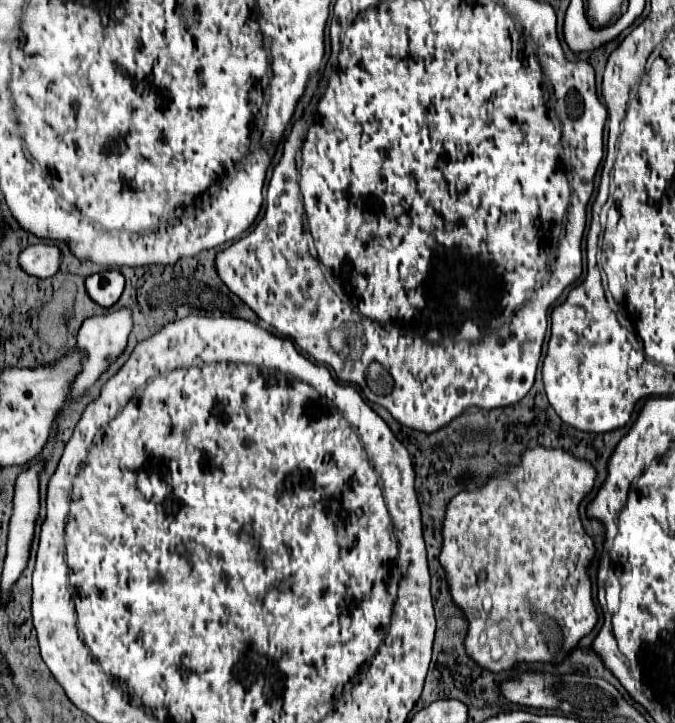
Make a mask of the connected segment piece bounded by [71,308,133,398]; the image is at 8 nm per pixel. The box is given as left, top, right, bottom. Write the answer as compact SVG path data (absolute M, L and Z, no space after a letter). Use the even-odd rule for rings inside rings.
M127 308L115 312L115 314L103 314L103 316L93 316L93 318L87 318L81 328L79 328L79 334L77 334L77 348L83 350L87 356L81 360L81 372L75 376L73 380L73 386L71 386L71 392L73 392L73 398L85 394L85 390L99 378L101 372L107 370L109 366L109 360L117 360L121 356L121 352L125 350L127 346L127 336L131 332L131 312Z

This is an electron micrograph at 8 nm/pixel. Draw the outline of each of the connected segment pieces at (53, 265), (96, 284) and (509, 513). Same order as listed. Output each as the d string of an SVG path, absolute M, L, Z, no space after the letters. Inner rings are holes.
M35 244L27 246L19 254L19 266L23 272L35 278L49 278L59 270L61 262L61 252L53 244Z
M119 270L97 272L85 280L85 288L87 288L89 298L95 300L103 308L111 308L119 300L123 286L125 286L125 280Z
M537 446L523 454L519 466L511 466L505 472L499 470L499 474L483 488L459 492L455 498L451 498L443 522L443 550L439 560L447 572L451 596L469 620L469 632L465 638L467 654L479 666L491 672L501 672L523 660L561 662L597 624L597 610L591 598L591 580L587 576L589 558L593 558L595 546L583 532L577 510L583 496L593 488L593 480L595 468L587 460L577 460L565 450ZM499 614L503 614L509 626L503 628L505 644L501 656L493 654L501 638L501 628L497 624ZM517 624L525 632L523 648L517 648L517 642L511 636L511 628Z

